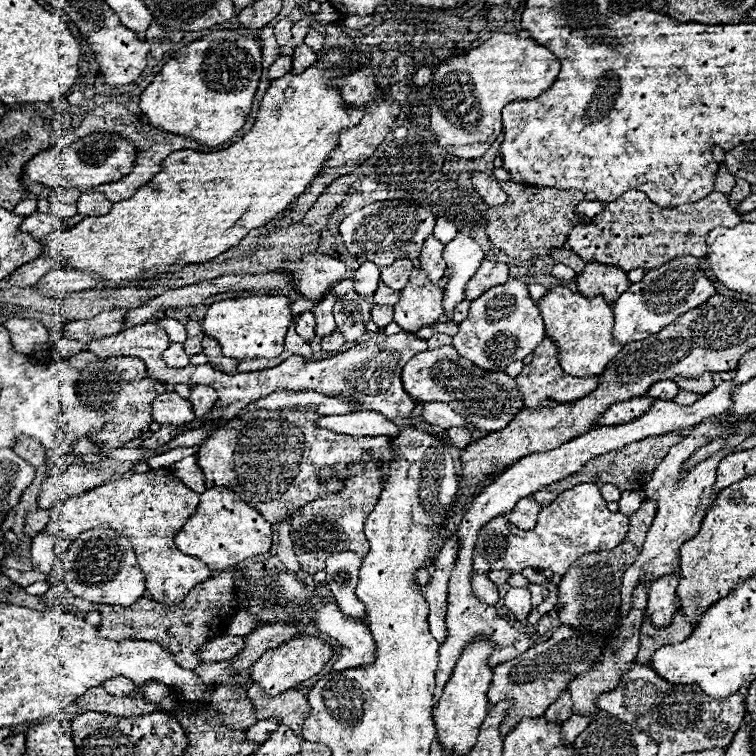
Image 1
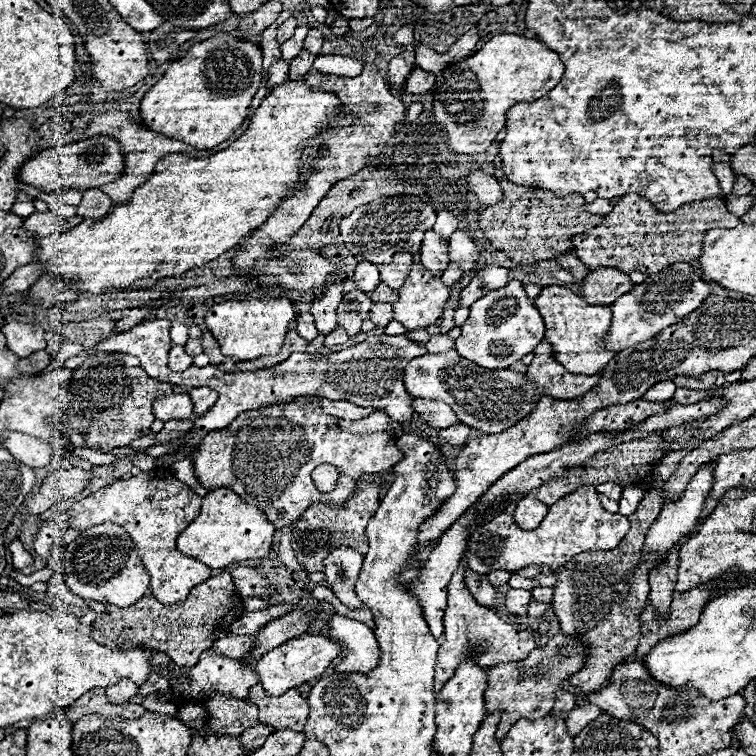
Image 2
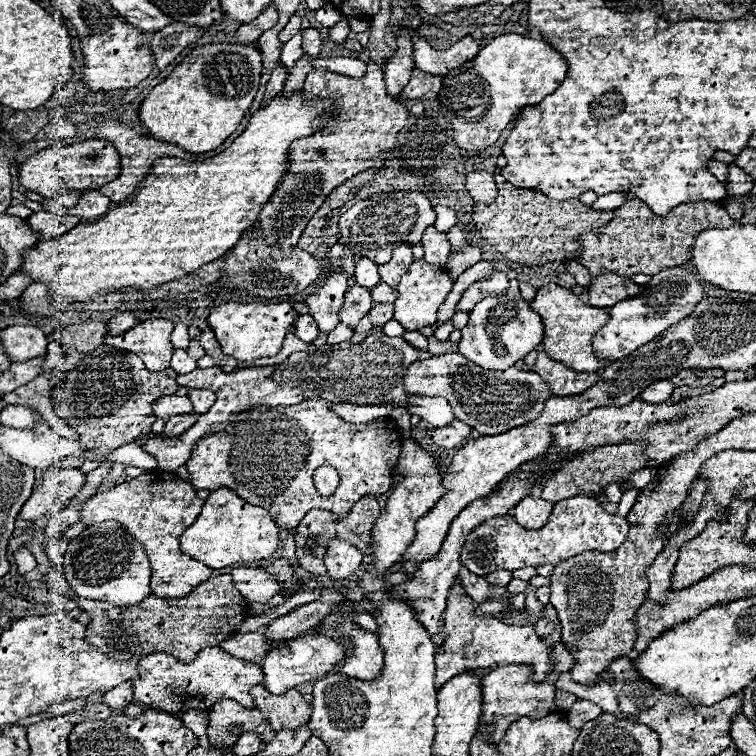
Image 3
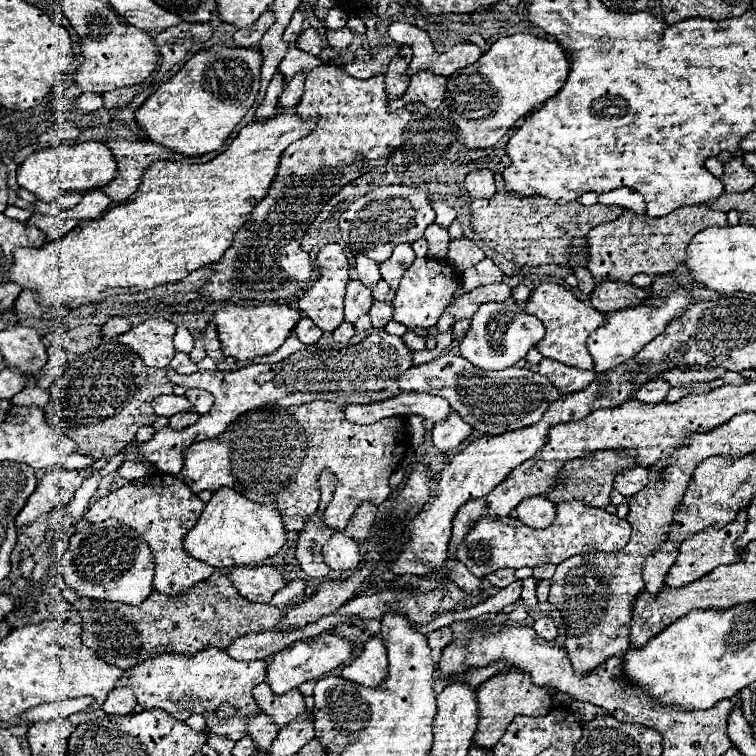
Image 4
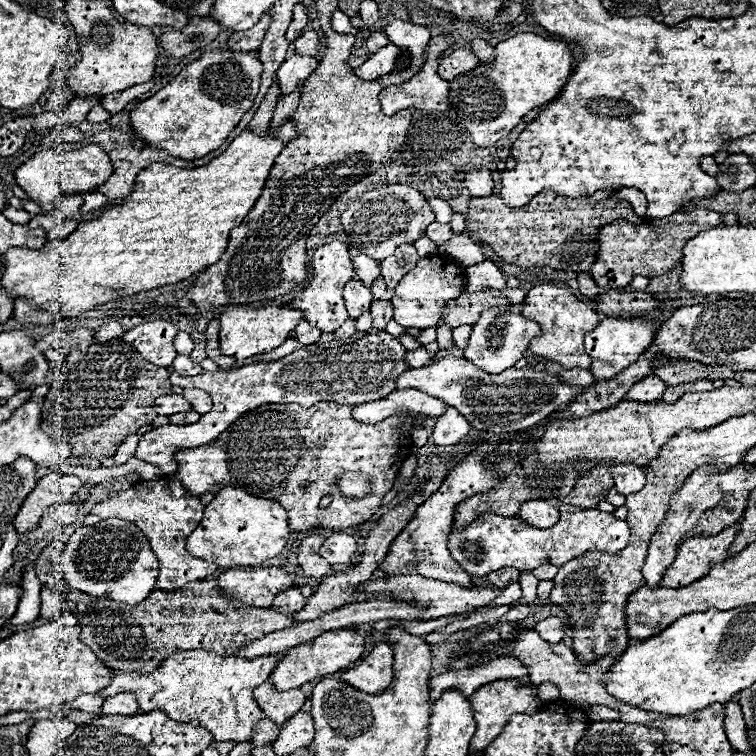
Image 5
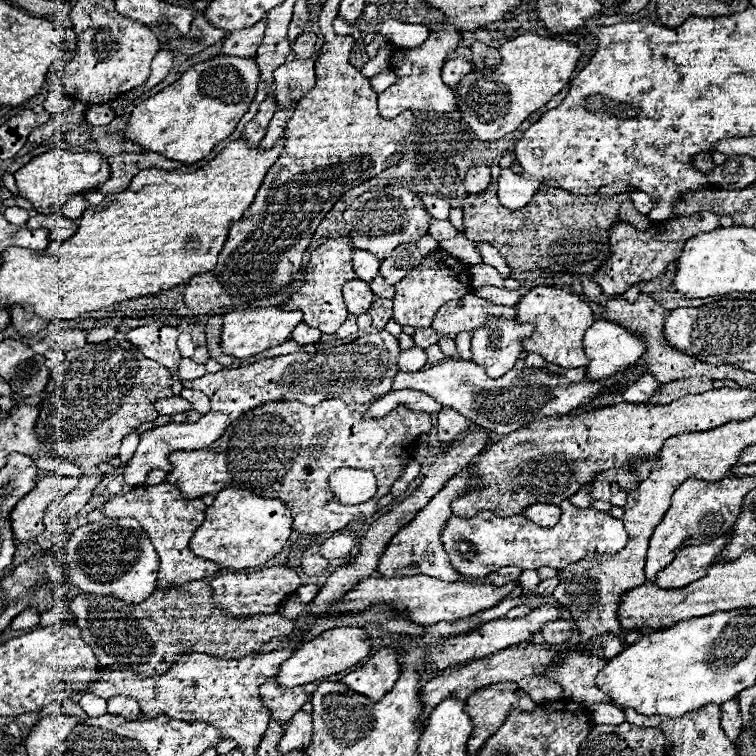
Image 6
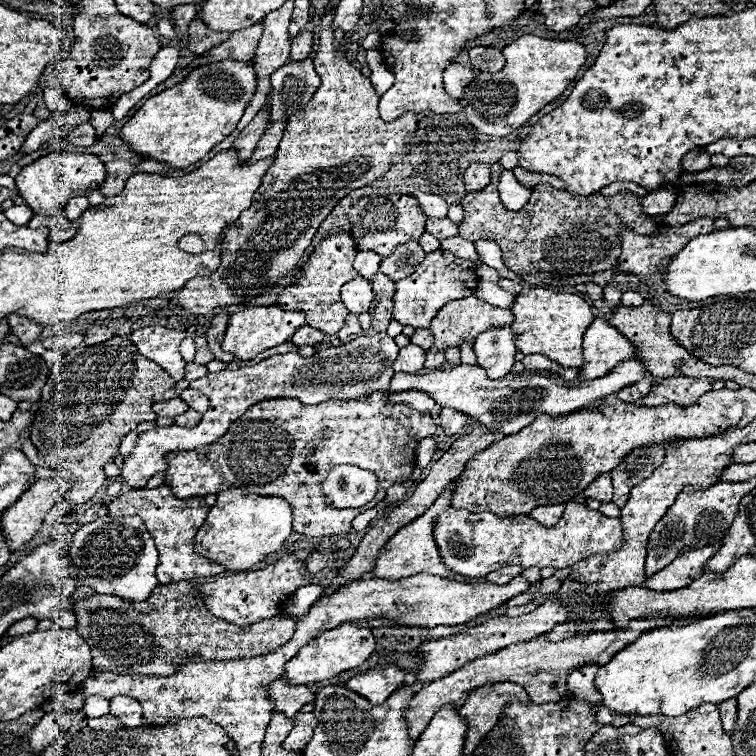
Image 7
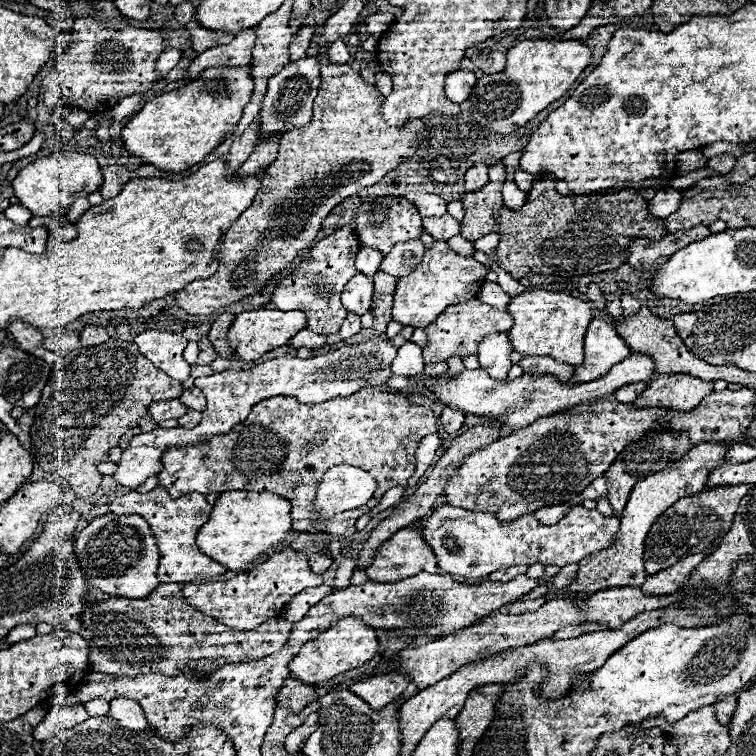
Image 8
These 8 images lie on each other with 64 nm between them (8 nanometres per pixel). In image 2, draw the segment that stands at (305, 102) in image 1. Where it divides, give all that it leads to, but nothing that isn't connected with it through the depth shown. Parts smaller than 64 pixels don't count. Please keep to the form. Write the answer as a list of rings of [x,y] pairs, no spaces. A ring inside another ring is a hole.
[[[300,80],[300,82],[284,82],[280,86],[276,86],[260,104],[260,108],[254,112],[252,116],[252,122],[248,126],[248,130],[236,140],[232,142],[226,150],[220,150],[218,154],[210,156],[210,158],[202,158],[202,160],[196,160],[196,158],[186,158],[186,156],[180,156],[180,154],[170,154],[170,156],[164,156],[162,160],[158,160],[156,168],[154,168],[154,174],[140,186],[134,190],[132,198],[124,204],[114,204],[112,210],[104,216],[104,218],[84,218],[76,228],[68,230],[68,232],[62,232],[62,234],[54,234],[50,238],[38,238],[36,244],[38,244],[38,264],[42,264],[46,270],[42,274],[48,274],[48,276],[54,276],[54,278],[60,278],[60,280],[74,280],[78,284],[76,292],[84,298],[90,298],[94,294],[104,294],[104,292],[116,292],[116,290],[136,290],[136,288],[142,288],[144,284],[154,284],[158,280],[164,280],[168,276],[180,276],[184,272],[188,272],[188,268],[200,268],[200,264],[206,264],[210,260],[214,260],[216,256],[228,252],[230,248],[234,248],[236,244],[240,244],[240,240],[252,230],[252,228],[258,228],[262,222],[266,222],[266,218],[270,216],[272,208],[276,208],[276,204],[280,204],[280,198],[284,198],[286,194],[290,194],[292,190],[296,190],[300,186],[300,176],[302,174],[308,174],[310,172],[310,162],[312,162],[312,156],[316,156],[322,148],[300,148],[300,142],[312,138],[312,136],[318,136],[330,128],[336,128],[336,126],[346,126],[346,124],[352,124],[354,116],[346,114],[342,104],[338,102],[338,98],[330,92],[314,92],[314,90],[308,90],[306,82]]]

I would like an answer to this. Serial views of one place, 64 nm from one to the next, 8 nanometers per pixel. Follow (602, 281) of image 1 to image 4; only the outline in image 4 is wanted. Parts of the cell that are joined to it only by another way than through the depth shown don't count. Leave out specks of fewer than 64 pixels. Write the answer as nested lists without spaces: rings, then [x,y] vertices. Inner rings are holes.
[[[602,282],[590,296],[590,302],[596,310],[608,314],[620,308],[630,308],[636,304],[644,304],[648,294],[642,288],[624,282]]]

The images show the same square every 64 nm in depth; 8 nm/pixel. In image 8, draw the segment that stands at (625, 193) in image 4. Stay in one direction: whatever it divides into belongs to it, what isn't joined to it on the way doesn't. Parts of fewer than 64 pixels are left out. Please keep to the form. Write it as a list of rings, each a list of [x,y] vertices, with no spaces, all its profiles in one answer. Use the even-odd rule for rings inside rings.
[[[666,188],[666,190],[658,190],[656,196],[648,202],[650,204],[650,214],[654,214],[656,218],[668,218],[670,214],[674,214],[680,204],[682,204],[682,194],[674,188]]]

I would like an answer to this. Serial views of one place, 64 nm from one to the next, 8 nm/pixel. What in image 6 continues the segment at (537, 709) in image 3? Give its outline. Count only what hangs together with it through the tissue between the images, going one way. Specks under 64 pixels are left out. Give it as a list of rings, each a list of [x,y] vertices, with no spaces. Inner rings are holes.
[[[498,682],[478,688],[466,700],[468,716],[472,716],[472,736],[468,738],[468,754],[474,754],[506,720],[512,708],[532,712],[536,704],[514,682]]]

